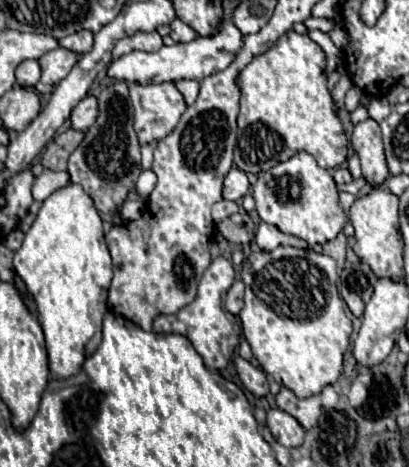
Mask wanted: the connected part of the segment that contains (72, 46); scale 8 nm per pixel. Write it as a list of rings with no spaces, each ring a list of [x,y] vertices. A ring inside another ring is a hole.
[[[80,30],[76,34],[70,34],[66,38],[60,38],[58,40],[58,46],[60,48],[66,48],[66,50],[72,50],[74,54],[82,56],[86,54],[88,50],[92,50],[92,42],[94,42],[94,32],[90,30]]]

